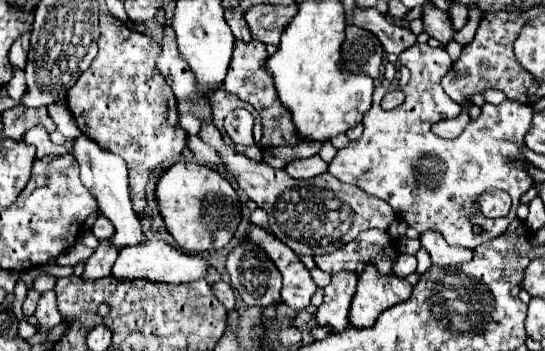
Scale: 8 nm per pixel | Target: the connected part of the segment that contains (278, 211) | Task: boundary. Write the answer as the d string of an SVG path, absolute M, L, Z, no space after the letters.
M201 121L201 131L199 131L199 137L217 149L219 157L221 157L221 163L223 163L223 169L235 177L237 185L249 195L249 199L253 199L261 209L267 211L269 215L269 227L271 227L271 233L283 241L287 247L291 247L297 255L323 255L323 253L333 253L335 249L347 245L349 241L353 241L361 231L367 231L367 229L389 229L389 225L395 221L395 213L393 209L377 199L377 197L371 197L369 193L363 193L359 187L355 185L347 185L347 183L341 183L337 181L335 177L311 177L311 179L291 179L283 169L273 169L269 167L265 161L257 161L257 159L251 159L247 155L241 155L237 153L235 149L231 149L229 145L225 145L223 141L223 135L221 131L215 127L215 121Z

